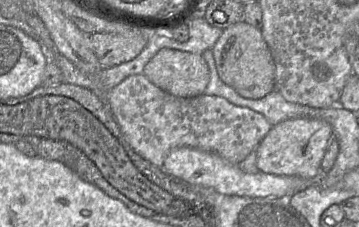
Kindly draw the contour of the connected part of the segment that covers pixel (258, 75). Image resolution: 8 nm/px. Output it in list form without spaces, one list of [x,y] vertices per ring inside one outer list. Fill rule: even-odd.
[[[245,21],[235,23],[223,30],[212,51],[220,78],[241,96],[261,99],[275,89],[275,64],[260,29]]]

